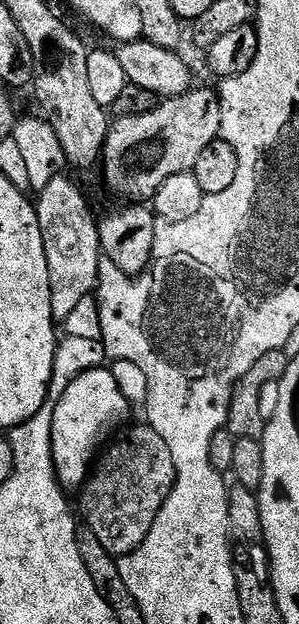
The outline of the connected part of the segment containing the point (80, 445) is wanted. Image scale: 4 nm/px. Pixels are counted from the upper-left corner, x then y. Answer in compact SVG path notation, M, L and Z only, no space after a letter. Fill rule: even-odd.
M108 367L87 370L65 387L63 394L53 404L51 422L51 458L62 489L84 488L85 478L91 471L99 449L122 427L120 424L128 418L129 412L131 406L127 398L123 398L123 392L115 382L115 374Z

